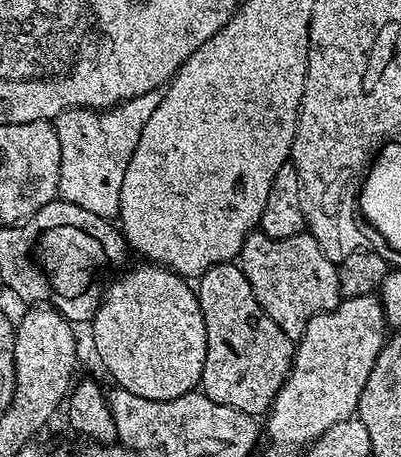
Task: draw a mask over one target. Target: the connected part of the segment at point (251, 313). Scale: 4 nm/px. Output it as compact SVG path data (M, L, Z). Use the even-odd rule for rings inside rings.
M221 262L208 268L197 279L196 293L206 333L201 393L245 414L265 415L294 365L295 339L284 336L260 308L241 265Z

